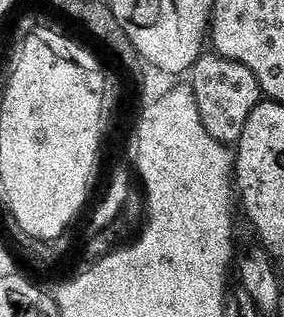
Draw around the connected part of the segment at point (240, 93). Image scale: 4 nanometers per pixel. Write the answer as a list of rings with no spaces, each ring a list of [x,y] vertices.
[[[205,51],[194,63],[191,77],[195,103],[199,107],[203,127],[207,127],[207,135],[224,145],[236,146],[243,135],[243,127],[247,127],[251,111],[255,111],[255,107],[263,99],[261,84],[259,79],[255,79],[255,71],[251,71],[251,67],[245,67],[243,63],[237,63],[235,59]]]

